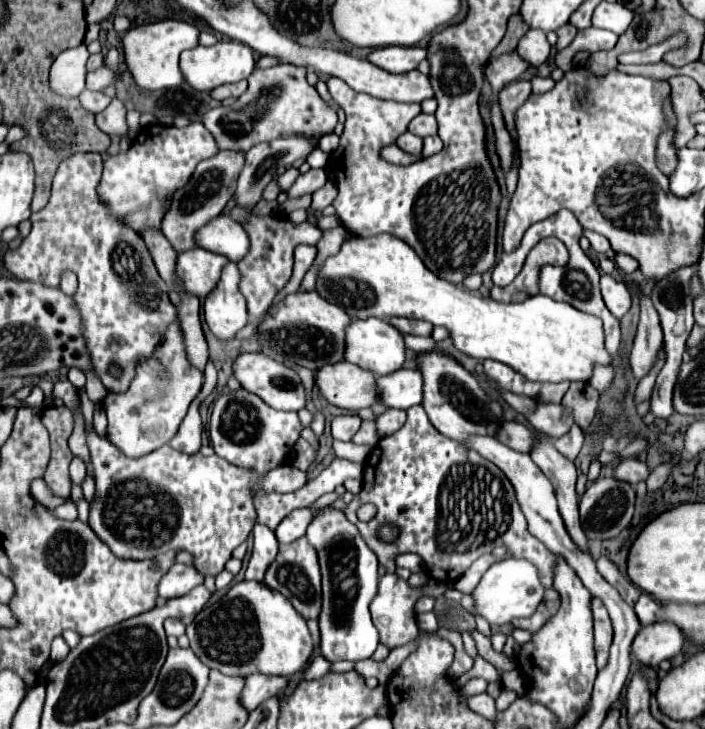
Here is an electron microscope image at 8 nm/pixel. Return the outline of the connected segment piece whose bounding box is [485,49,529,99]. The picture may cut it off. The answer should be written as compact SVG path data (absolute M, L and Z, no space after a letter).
M517 49L511 51L511 53L505 53L505 55L493 57L493 59L489 61L487 69L485 69L485 77L487 77L487 81L489 81L491 87L493 87L495 99L497 99L497 95L499 95L499 91L501 91L507 83L519 79L519 77L527 71L527 67L529 67L529 63L527 63L523 57L519 57Z

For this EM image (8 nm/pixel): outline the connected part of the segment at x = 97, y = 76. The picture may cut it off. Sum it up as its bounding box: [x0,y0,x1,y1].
[87,67,115,91]

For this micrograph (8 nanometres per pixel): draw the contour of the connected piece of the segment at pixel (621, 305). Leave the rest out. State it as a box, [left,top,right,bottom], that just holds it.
[601,273,631,319]

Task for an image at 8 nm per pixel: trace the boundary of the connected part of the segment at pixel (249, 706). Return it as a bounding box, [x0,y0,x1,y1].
[241,673,289,711]

